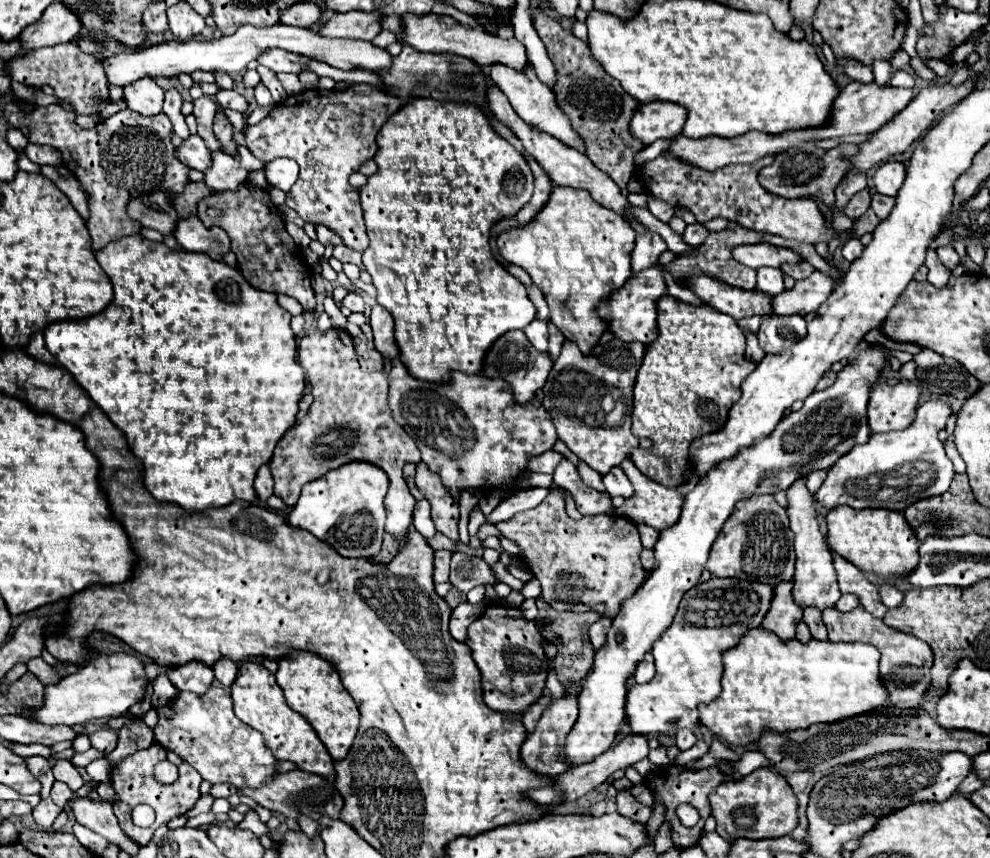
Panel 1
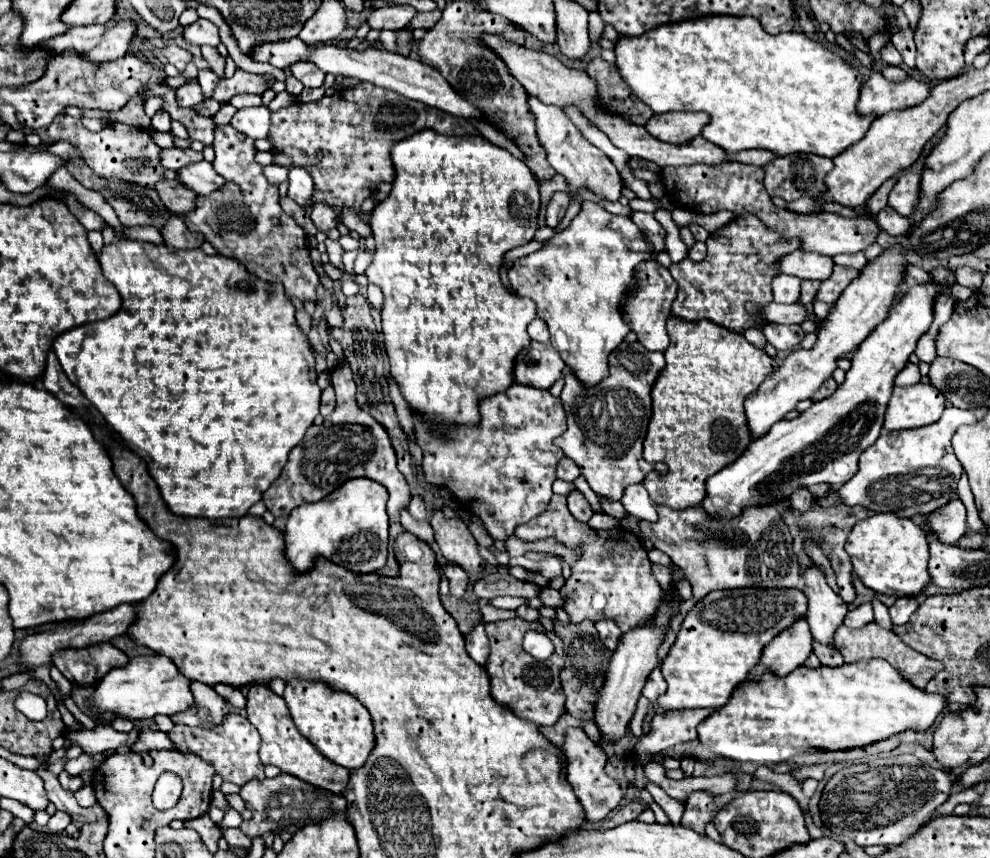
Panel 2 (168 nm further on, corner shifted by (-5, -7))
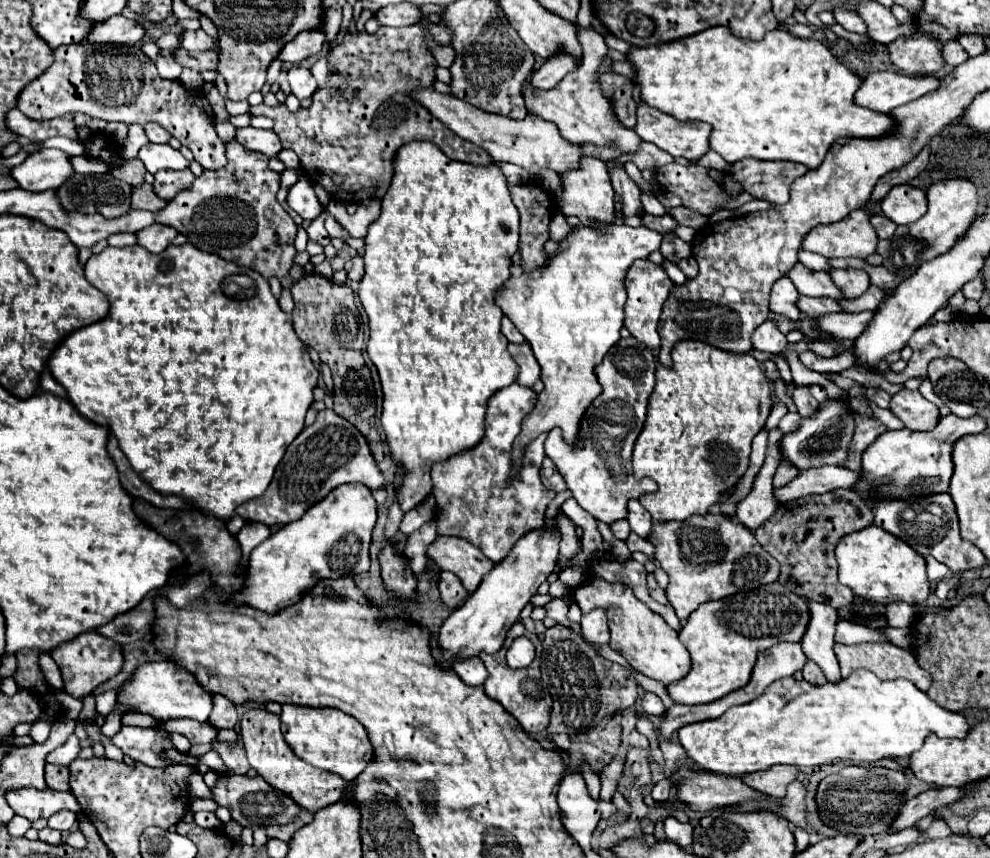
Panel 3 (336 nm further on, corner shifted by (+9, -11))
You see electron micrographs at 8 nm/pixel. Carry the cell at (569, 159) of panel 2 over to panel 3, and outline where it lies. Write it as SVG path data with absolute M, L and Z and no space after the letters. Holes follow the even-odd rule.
M586 156L578 170L570 170L560 174L564 182L564 192L558 202L560 210L566 216L578 216L584 226L594 226L598 222L612 224L616 218L616 206L614 206L614 188L606 170L606 164L594 156Z

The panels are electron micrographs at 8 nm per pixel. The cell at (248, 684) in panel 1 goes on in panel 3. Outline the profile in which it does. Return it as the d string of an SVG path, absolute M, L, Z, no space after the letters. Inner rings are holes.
M264 708L246 710L240 720L240 736L242 736L242 744L246 750L248 762L258 772L258 776L262 776L272 788L294 798L294 802L300 808L314 814L314 812L322 810L324 806L330 806L346 796L346 792L350 788L350 784L346 780L342 780L340 776L334 776L332 772L314 768L314 766L306 764L304 760L298 760L298 756L290 750L290 746L282 738L280 718L276 714L270 714Z

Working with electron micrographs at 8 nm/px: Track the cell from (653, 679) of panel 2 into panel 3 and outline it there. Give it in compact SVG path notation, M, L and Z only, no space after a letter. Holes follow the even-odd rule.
M644 692L644 696L642 696L642 710L648 716L664 716L666 714L666 706L662 704L662 700L650 692Z

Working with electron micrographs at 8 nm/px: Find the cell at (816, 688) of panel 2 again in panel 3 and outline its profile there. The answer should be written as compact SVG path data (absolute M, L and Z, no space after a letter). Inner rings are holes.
M856 670L848 678L838 684L812 686L804 680L798 682L794 678L782 678L772 682L766 692L744 704L728 708L726 714L714 720L686 724L678 730L678 738L688 758L698 766L728 774L728 776L744 776L752 772L768 770L776 764L794 764L794 766L822 766L834 764L842 760L852 760L854 764L870 764L882 758L904 758L922 746L928 734L936 734L940 738L958 738L964 740L968 736L968 722L962 714L950 712L930 700L924 692L920 692L910 680L880 680L870 670Z

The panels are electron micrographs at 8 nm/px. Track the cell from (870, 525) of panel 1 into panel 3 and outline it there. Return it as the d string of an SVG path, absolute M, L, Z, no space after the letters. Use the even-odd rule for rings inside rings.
M872 524L860 532L852 532L844 536L836 546L838 560L838 578L844 586L854 590L856 596L862 596L872 602L892 604L922 604L930 594L930 582L926 576L924 558L914 552L906 542ZM882 598L898 598L898 600L882 600Z

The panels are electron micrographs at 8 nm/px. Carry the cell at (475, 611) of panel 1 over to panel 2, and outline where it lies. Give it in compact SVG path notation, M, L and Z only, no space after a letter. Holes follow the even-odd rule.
M482 620L472 624L472 630L466 636L466 650L472 656L472 660L476 660L480 666L484 666L490 650L488 650L488 638L484 634L484 622Z

